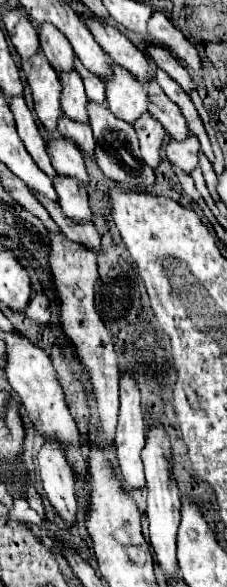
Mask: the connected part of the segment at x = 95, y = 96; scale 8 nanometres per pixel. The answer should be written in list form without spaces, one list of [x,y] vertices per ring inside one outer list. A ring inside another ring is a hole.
[[[79,60],[75,62],[75,70],[81,74],[81,78],[83,78],[83,82],[85,82],[87,98],[89,98],[91,102],[97,102],[97,104],[105,106],[105,104],[107,104],[107,100],[105,100],[105,82],[101,82],[95,74],[91,74]]]

